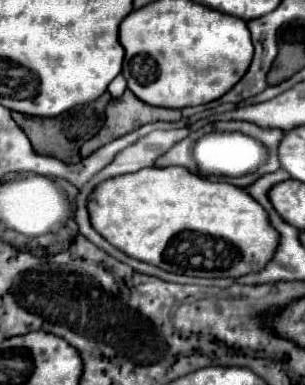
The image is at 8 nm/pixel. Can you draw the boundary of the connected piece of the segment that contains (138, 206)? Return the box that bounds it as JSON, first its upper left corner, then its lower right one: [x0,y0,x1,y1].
[89,166,279,280]

